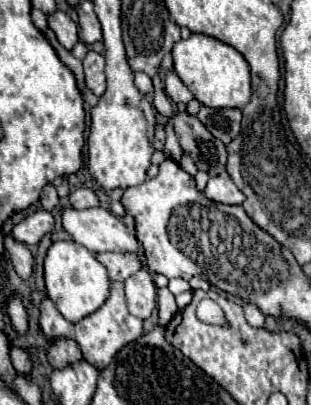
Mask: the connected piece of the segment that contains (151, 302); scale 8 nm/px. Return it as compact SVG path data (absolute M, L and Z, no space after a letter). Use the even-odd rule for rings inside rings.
M141 268L137 274L125 280L125 296L129 304L129 312L137 318L149 318L155 308L157 286L147 268Z

